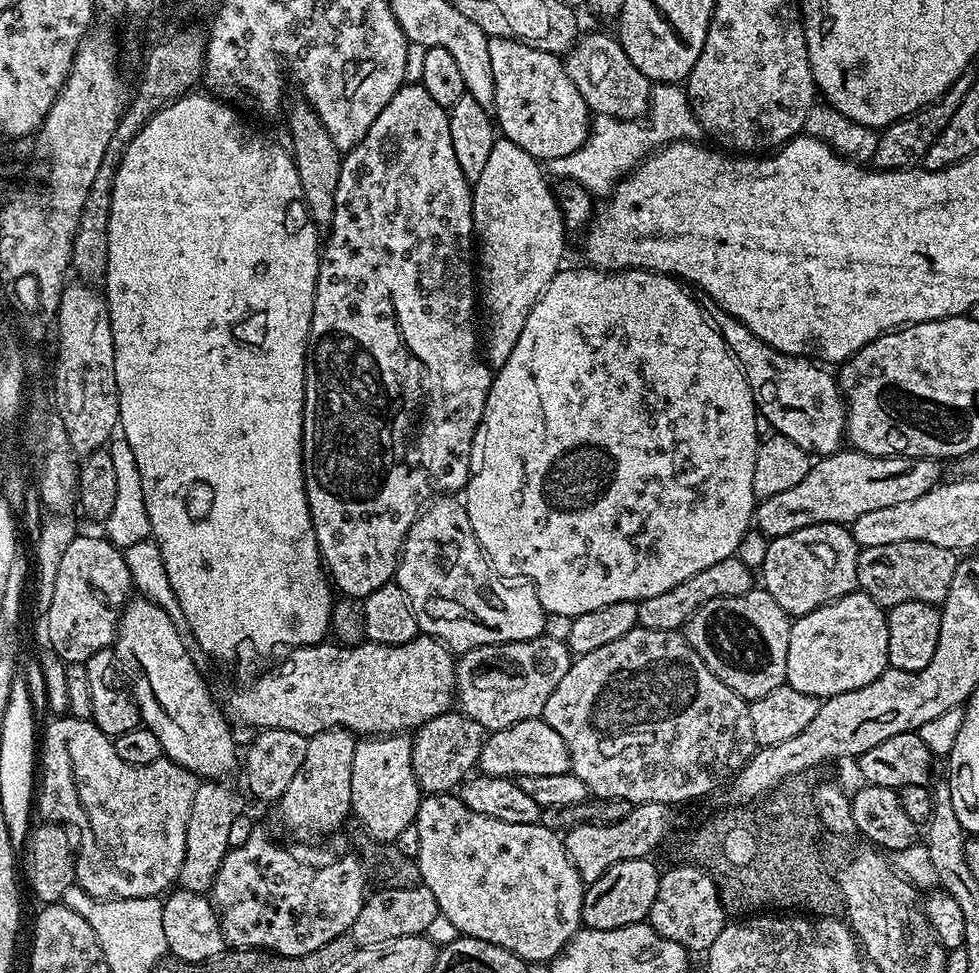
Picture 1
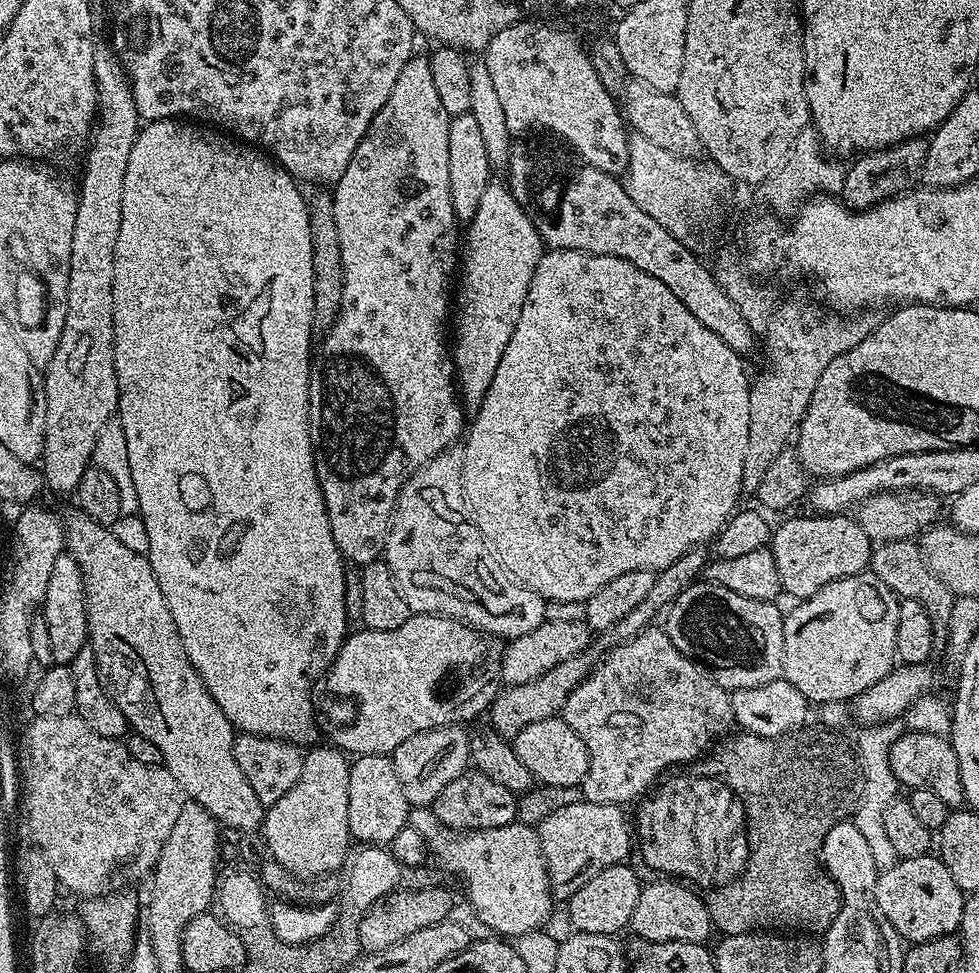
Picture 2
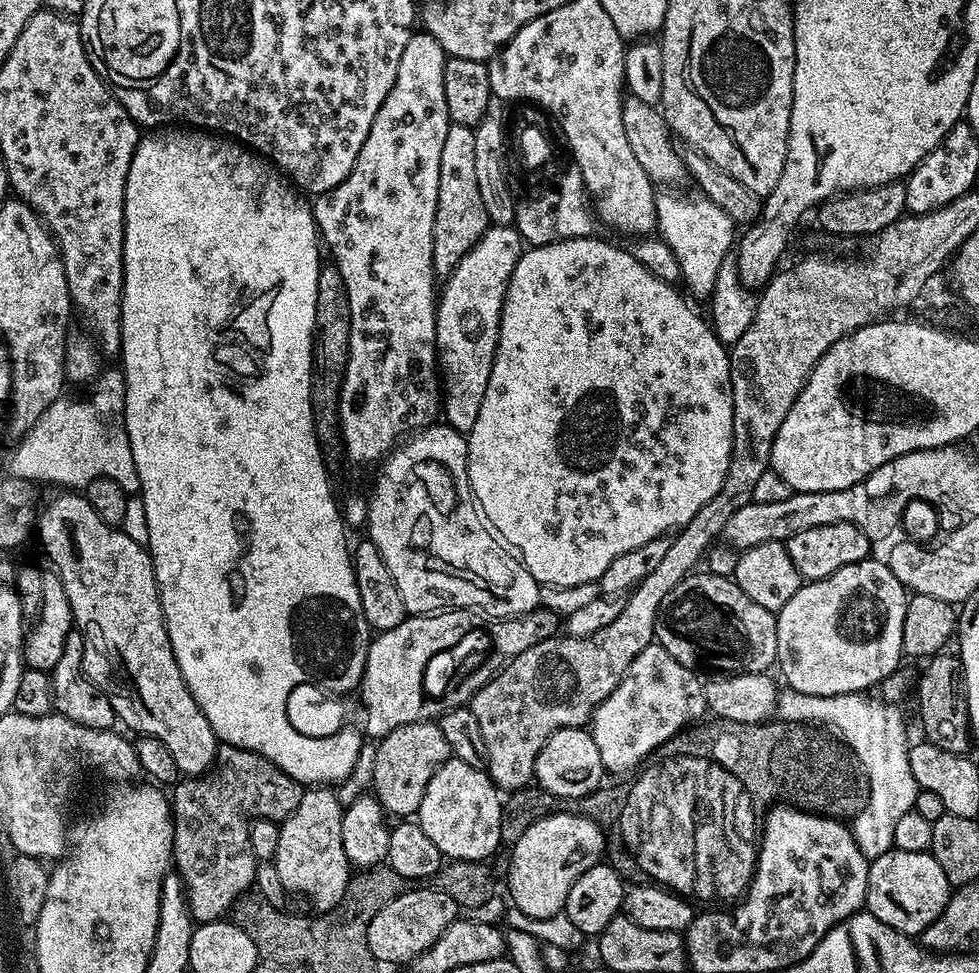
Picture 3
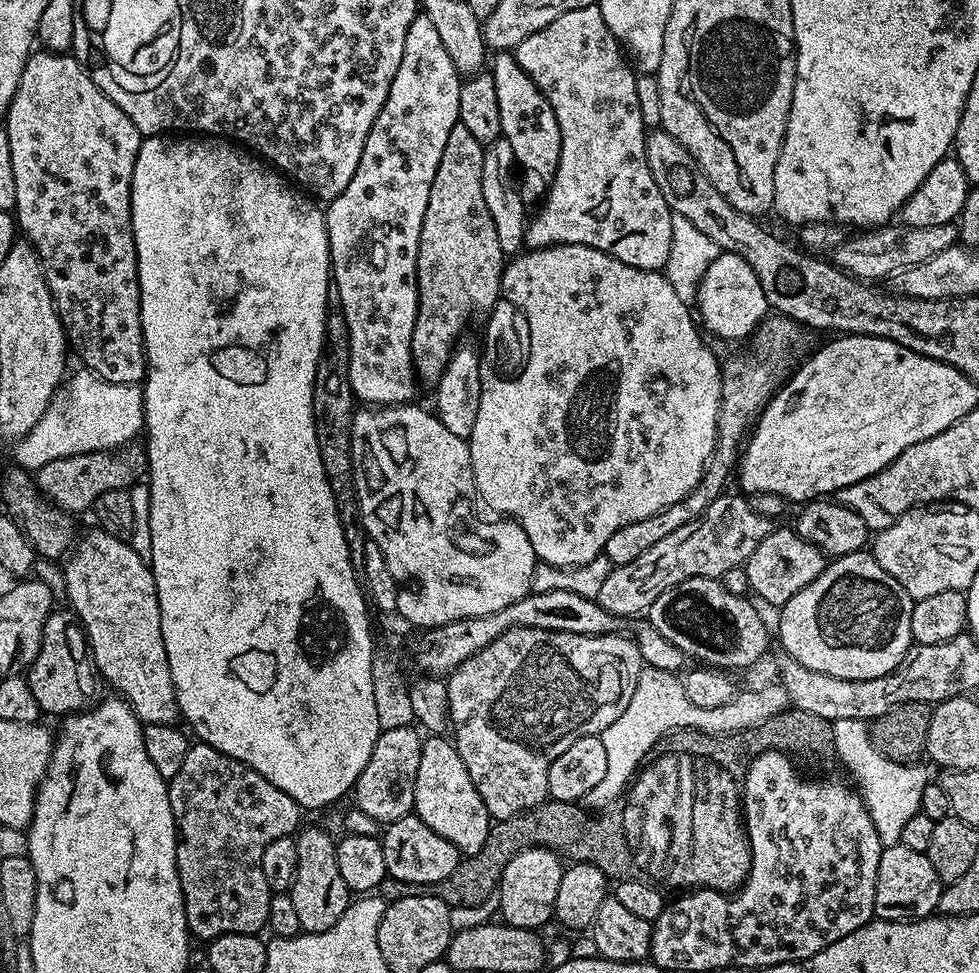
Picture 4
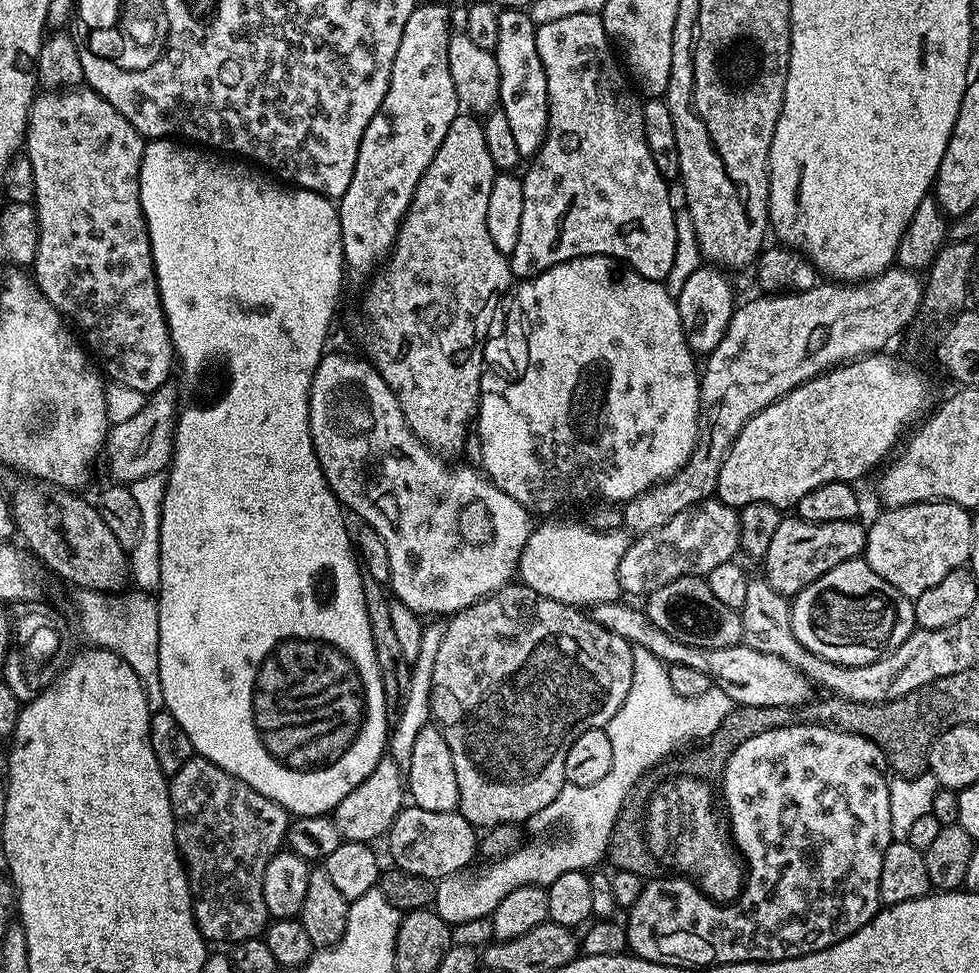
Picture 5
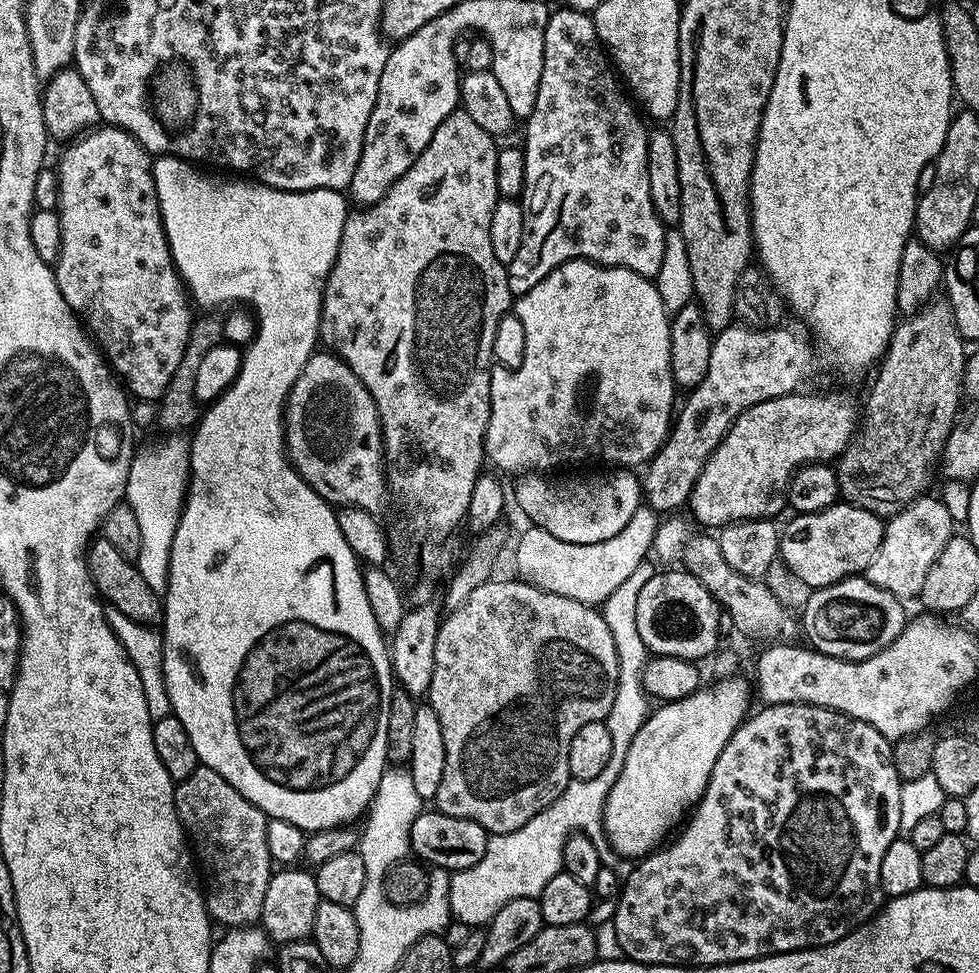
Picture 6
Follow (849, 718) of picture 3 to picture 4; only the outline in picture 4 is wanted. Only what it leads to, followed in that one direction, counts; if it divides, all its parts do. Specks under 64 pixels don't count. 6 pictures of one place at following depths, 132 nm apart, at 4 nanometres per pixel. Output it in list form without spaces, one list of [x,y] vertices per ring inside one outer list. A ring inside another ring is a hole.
[[[645,667],[638,678],[638,686],[634,686],[634,695],[626,710],[622,710],[622,714],[618,714],[618,718],[614,718],[614,722],[610,722],[610,726],[606,726],[606,730],[599,735],[602,746],[606,746],[606,778],[602,778],[602,782],[598,782],[598,786],[594,786],[594,790],[584,796],[583,803],[589,809],[601,810],[619,801],[625,795],[626,785],[633,779],[634,773],[645,763],[658,740],[668,732],[696,728],[706,735],[720,736],[744,731],[766,722],[788,708],[789,704],[788,691],[783,684],[773,682],[753,692],[737,691],[733,700],[724,706],[713,706],[711,710],[706,710],[702,706],[694,706],[694,702],[686,698],[686,690],[677,673]],[[838,720],[833,723],[833,745],[835,755],[840,755],[842,763],[848,767],[850,775],[856,779],[855,787],[864,797],[874,830],[878,830],[881,845],[898,844],[902,830],[910,818],[920,811],[922,790],[930,783],[930,776],[919,763],[903,764],[884,757],[869,739],[869,729],[862,720]]]

